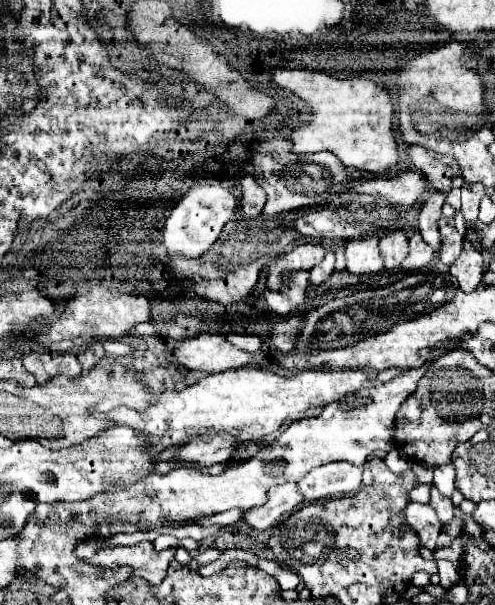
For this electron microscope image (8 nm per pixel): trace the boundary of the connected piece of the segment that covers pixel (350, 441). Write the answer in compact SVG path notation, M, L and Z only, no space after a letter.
M429 363L419 369L407 369L393 381L379 385L377 397L369 405L293 421L269 447L275 451L271 453L271 457L275 455L275 459L283 463L283 477L286 481L301 481L313 467L321 467L331 461L349 461L353 465L363 465L367 455L371 455L373 451L395 449L395 413L399 411L399 405L417 389L417 381L427 371L427 367Z

